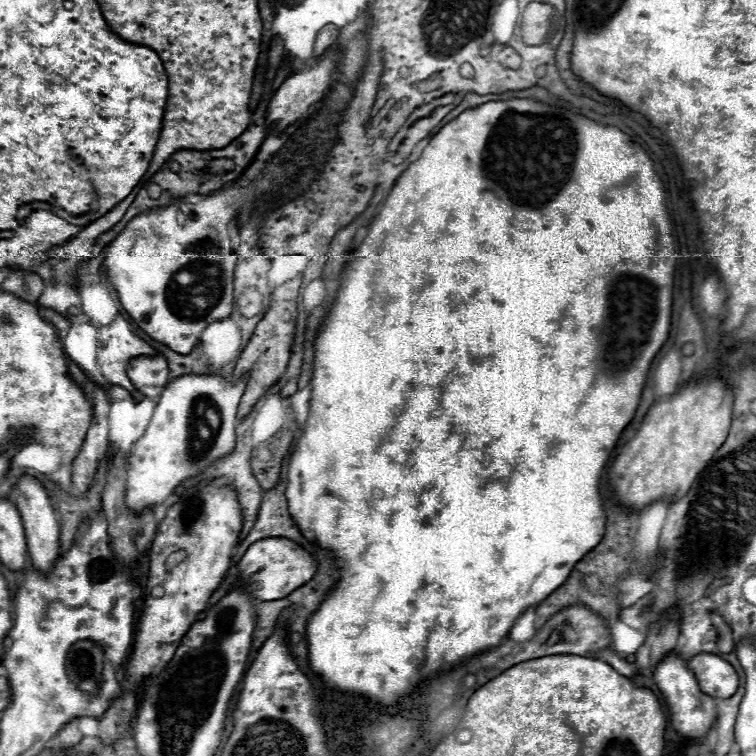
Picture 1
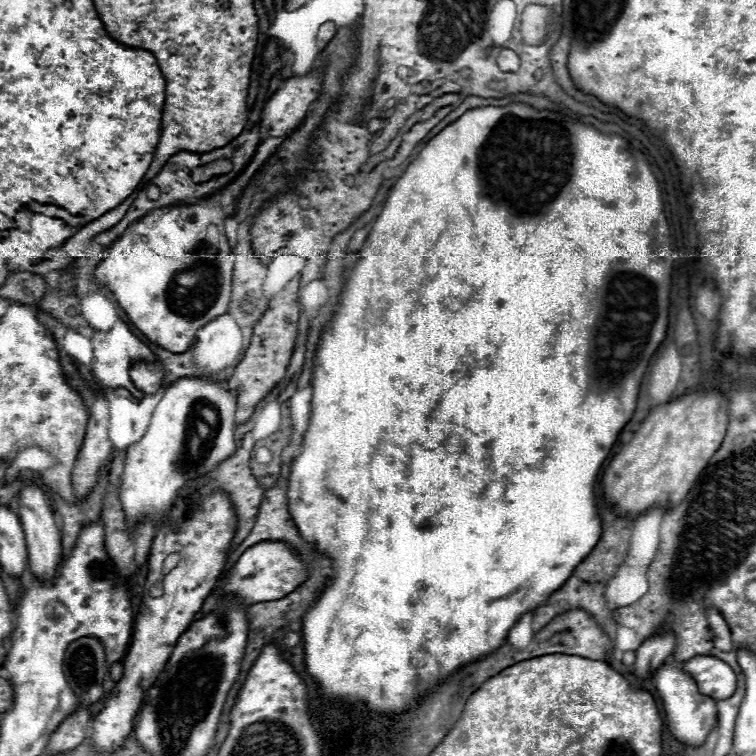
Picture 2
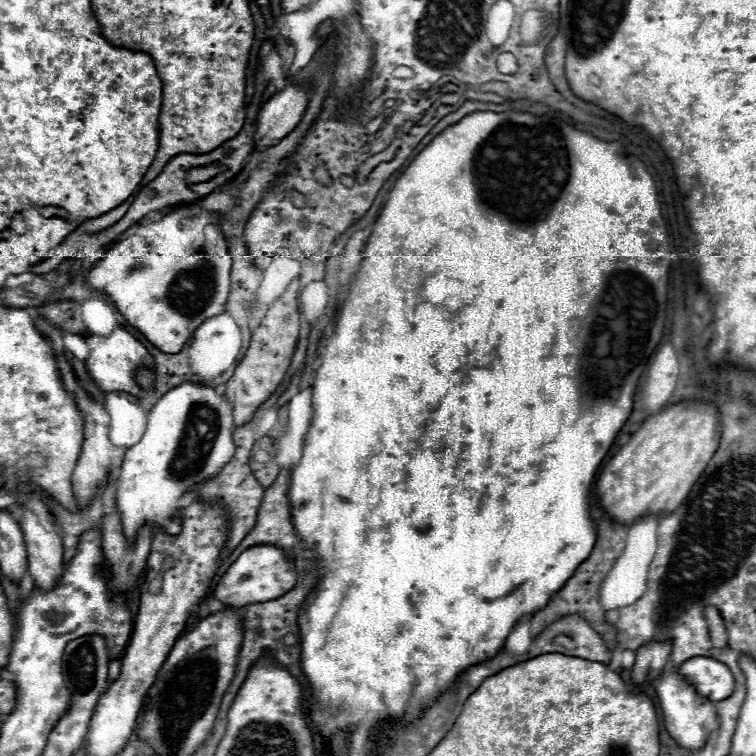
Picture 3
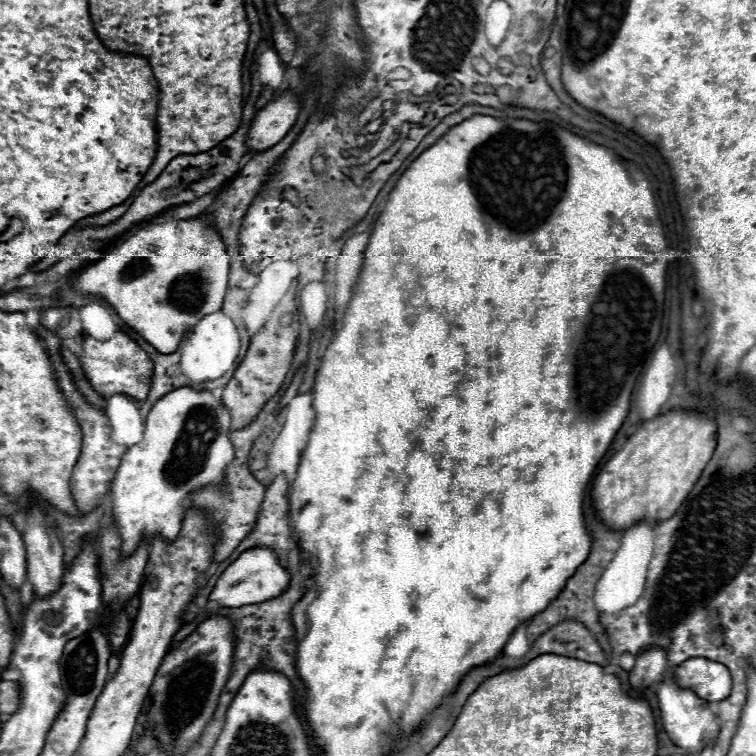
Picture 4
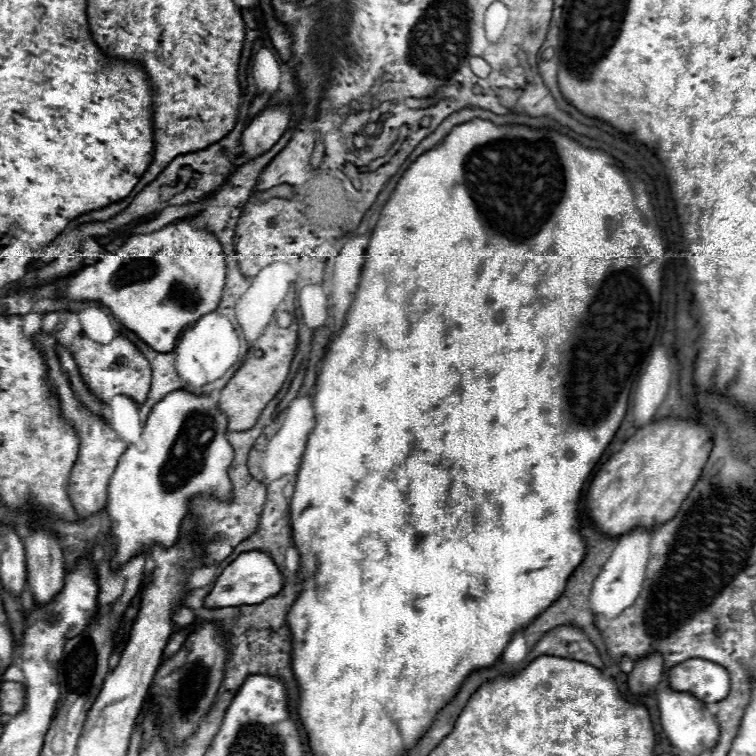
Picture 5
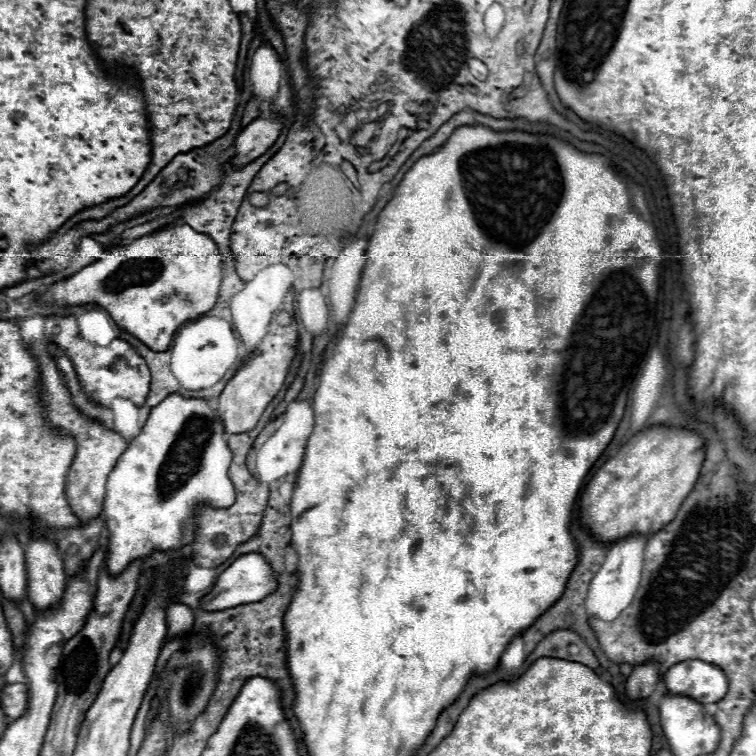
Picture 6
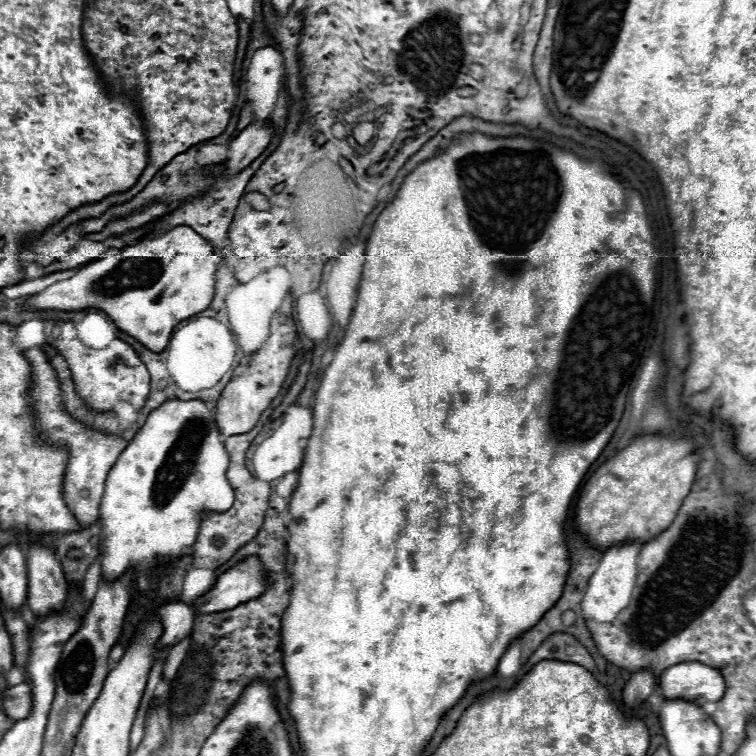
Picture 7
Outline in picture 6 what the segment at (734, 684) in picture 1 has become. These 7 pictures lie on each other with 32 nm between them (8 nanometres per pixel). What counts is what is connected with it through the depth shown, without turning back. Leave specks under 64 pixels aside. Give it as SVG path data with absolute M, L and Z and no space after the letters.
M686 660L674 664L664 672L662 680L668 694L682 694L702 704L722 700L728 690L726 674L718 666L702 660Z

